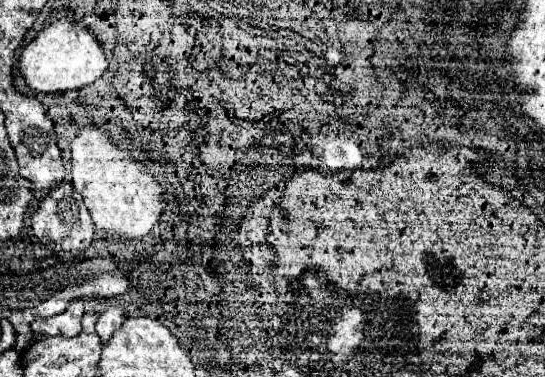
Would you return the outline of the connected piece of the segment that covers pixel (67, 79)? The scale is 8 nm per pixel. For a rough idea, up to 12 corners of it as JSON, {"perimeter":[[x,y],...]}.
{"perimeter":[[57,20],[19,56],[35,92],[79,90],[107,70],[93,34]]}

